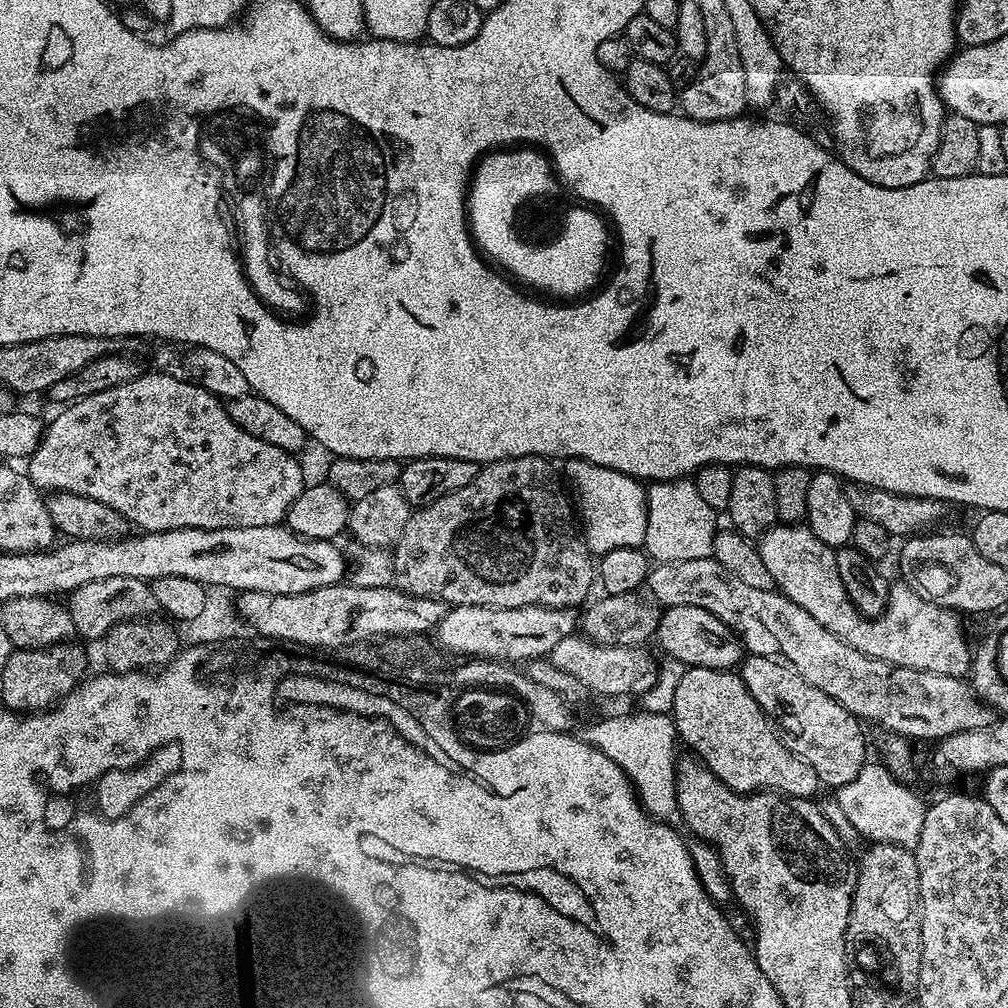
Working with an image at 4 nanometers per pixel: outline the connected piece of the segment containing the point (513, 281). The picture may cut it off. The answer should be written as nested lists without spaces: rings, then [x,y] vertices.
[[[516,136],[496,140],[478,149],[476,156],[468,160],[468,172],[464,172],[464,192],[460,192],[460,220],[464,223],[464,240],[468,240],[468,248],[472,248],[472,256],[480,260],[480,268],[484,268],[484,272],[492,272],[492,276],[496,276],[496,280],[500,280],[504,288],[516,292],[520,300],[528,300],[528,304],[536,304],[545,310],[557,308],[559,312],[564,312],[567,308],[584,308],[584,304],[592,304],[592,300],[600,300],[600,296],[604,296],[604,292],[608,292],[608,288],[616,284],[616,276],[624,272],[624,232],[620,232],[620,220],[616,220],[616,215],[609,208],[604,208],[600,200],[592,200],[589,196],[584,196],[584,192],[576,192],[576,184],[572,184],[572,180],[564,176],[564,171],[560,168],[560,160],[556,160],[556,152],[552,152],[552,148],[544,144],[544,140]]]

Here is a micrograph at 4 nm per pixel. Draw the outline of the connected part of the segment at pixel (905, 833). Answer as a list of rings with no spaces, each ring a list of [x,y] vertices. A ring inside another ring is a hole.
[[[865,763],[854,782],[846,782],[846,786],[835,789],[834,799],[838,806],[842,806],[846,818],[850,818],[850,826],[854,826],[861,838],[868,839],[869,836],[872,844],[897,844],[903,848],[915,849],[922,834],[926,800],[914,789],[899,784],[896,781],[899,779],[887,764],[872,763]]]

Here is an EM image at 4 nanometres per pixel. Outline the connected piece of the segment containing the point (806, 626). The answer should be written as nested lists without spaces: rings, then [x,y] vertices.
[[[712,556],[686,558],[686,562],[657,563],[649,571],[646,592],[655,603],[664,608],[698,606],[714,614],[714,618],[718,618],[736,634],[745,653],[771,656],[787,664],[803,680],[810,682],[810,686],[818,686],[822,694],[830,694],[834,702],[846,706],[846,710],[850,710],[850,714],[854,714],[857,720],[867,722],[869,725],[881,724],[885,728],[883,730],[885,733],[909,738],[914,742],[916,739],[939,742],[956,732],[988,728],[994,722],[994,716],[988,709],[989,705],[972,691],[972,685],[967,679],[934,674],[926,670],[910,670],[862,654],[862,650],[854,650],[854,646],[842,642],[838,634],[830,634],[830,630],[826,630],[822,622],[814,622],[814,618],[810,618],[810,614],[806,614],[802,606],[790,602],[790,598],[786,598],[783,592],[772,588],[758,590],[754,586],[749,586],[747,582],[742,582],[742,578],[730,574],[730,570],[726,570],[726,566],[722,566],[722,562],[718,562]]]

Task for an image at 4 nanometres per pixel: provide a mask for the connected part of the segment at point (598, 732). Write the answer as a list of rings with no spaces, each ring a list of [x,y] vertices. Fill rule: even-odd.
[[[637,710],[629,716],[608,716],[601,724],[592,724],[582,739],[590,746],[602,750],[610,762],[614,762],[632,780],[636,799],[645,812],[657,822],[672,822],[677,819],[676,806],[676,723],[669,713],[650,713]]]

